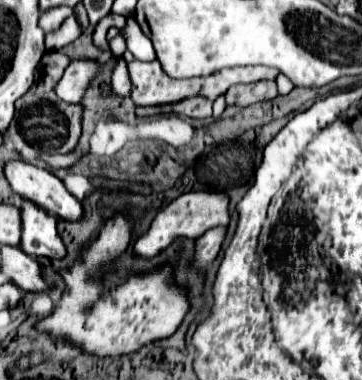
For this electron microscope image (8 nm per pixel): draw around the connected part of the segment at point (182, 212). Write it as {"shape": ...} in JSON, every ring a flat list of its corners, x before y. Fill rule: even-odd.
{"shape":[[188,192,172,200,164,210,156,214,150,228,136,240,134,256,138,258,154,258,162,254,176,238,200,238,206,230,216,226,228,226,228,196,220,192]]}

